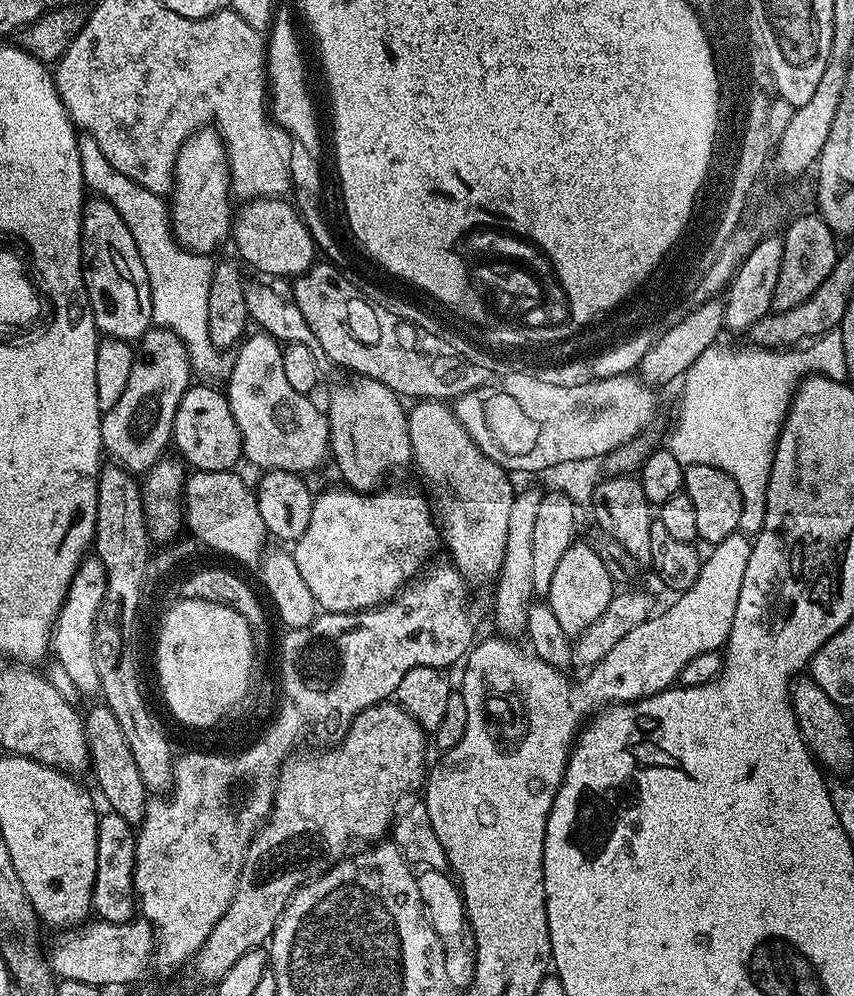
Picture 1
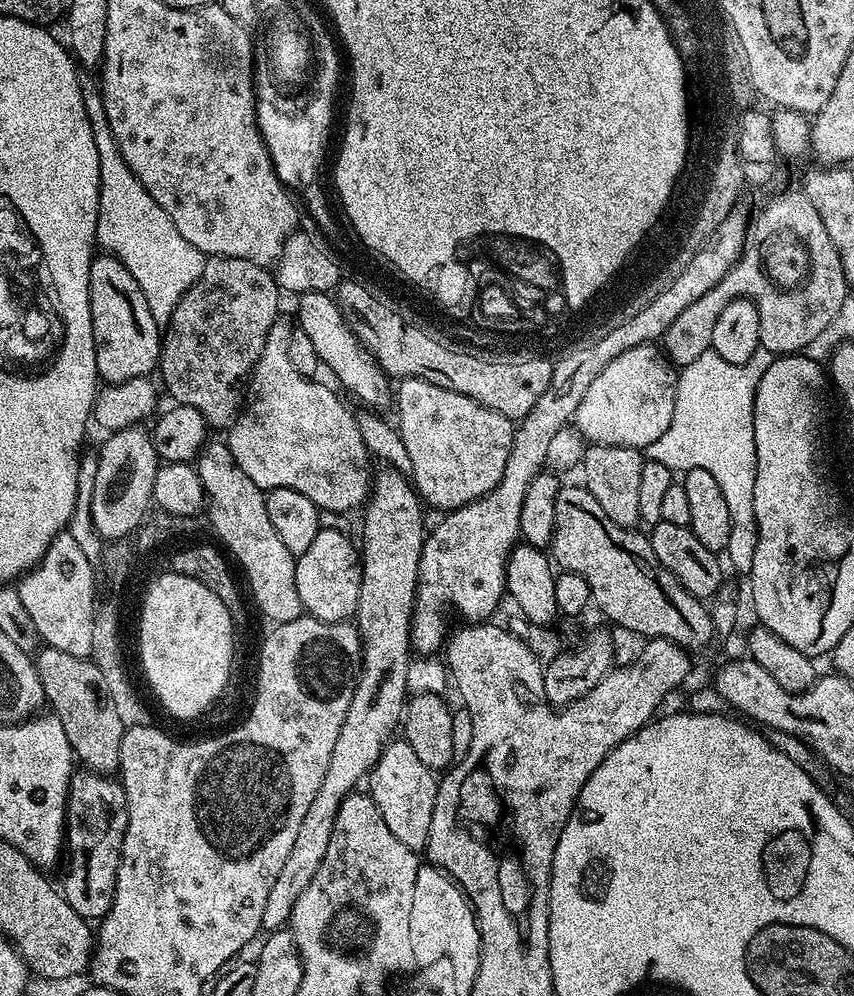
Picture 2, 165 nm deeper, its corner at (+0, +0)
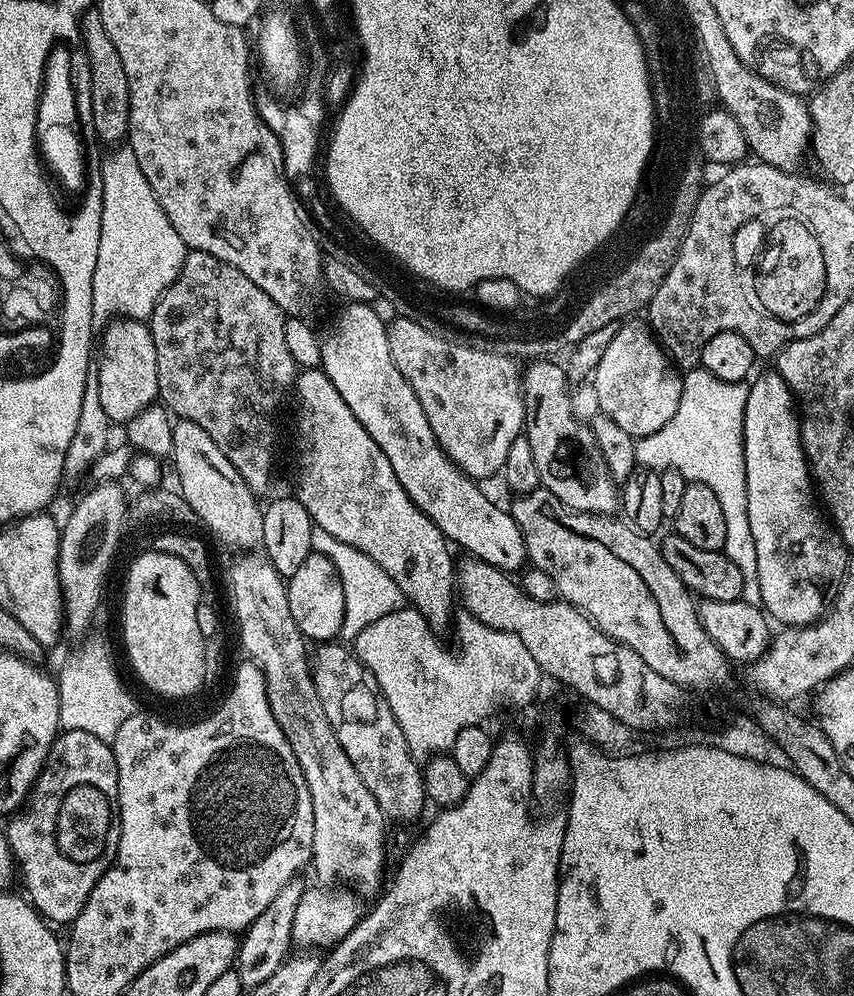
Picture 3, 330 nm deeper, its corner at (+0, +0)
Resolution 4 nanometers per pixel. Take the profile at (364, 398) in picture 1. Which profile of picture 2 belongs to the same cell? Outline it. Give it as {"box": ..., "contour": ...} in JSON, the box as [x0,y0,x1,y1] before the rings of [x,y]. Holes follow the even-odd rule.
{"box":[261,466,426,933],"contour":[[[389,466],[381,467],[381,472],[377,471],[372,478],[372,486],[368,493],[366,503],[363,505],[364,512],[364,548],[362,544],[362,559],[360,561],[360,589],[358,590],[358,606],[354,613],[354,623],[358,634],[360,635],[360,674],[356,677],[356,689],[354,690],[354,698],[350,698],[350,710],[346,710],[346,722],[342,722],[342,731],[338,733],[338,742],[334,742],[334,754],[330,754],[330,766],[326,766],[326,778],[322,778],[322,786],[318,786],[318,794],[314,794],[314,802],[310,802],[310,810],[306,810],[306,818],[302,818],[302,826],[298,826],[298,835],[294,837],[294,850],[290,850],[290,858],[286,858],[286,863],[282,866],[282,870],[278,873],[278,878],[274,878],[274,887],[270,889],[270,895],[266,898],[266,910],[262,910],[261,929],[265,933],[274,932],[278,928],[283,928],[292,919],[292,911],[294,910],[294,902],[298,902],[298,898],[302,898],[302,890],[306,890],[306,886],[310,886],[310,878],[314,878],[314,874],[318,874],[318,866],[322,866],[322,858],[326,858],[326,846],[330,846],[330,834],[334,830],[334,818],[338,814],[338,806],[342,804],[345,798],[351,792],[357,791],[356,784],[365,779],[372,767],[378,762],[378,758],[382,754],[382,750],[393,739],[392,731],[399,729],[402,724],[402,717],[406,707],[406,701],[409,699],[408,691],[408,665],[410,663],[410,645],[412,642],[412,610],[416,607],[416,584],[420,581],[420,559],[422,558],[422,546],[426,535],[426,524],[424,528],[424,512],[425,505],[422,503],[411,479],[403,472],[397,472]]]}

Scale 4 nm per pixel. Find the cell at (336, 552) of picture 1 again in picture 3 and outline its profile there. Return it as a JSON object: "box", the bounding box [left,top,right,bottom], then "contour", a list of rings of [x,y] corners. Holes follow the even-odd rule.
{"box":[286,550,346,642],"contour":[[[315,550],[294,570],[292,576],[287,577],[286,587],[288,589],[288,601],[290,602],[290,614],[294,614],[294,622],[298,630],[305,638],[312,642],[332,642],[340,635],[342,618],[346,610],[346,598],[344,597],[344,579],[338,578],[338,569],[330,558],[326,558],[320,552]]]}

